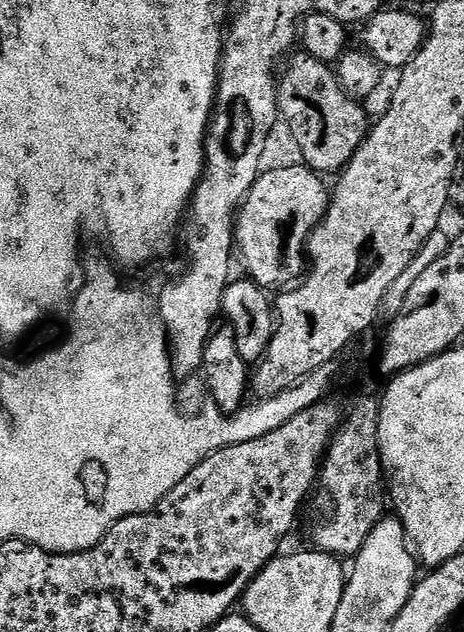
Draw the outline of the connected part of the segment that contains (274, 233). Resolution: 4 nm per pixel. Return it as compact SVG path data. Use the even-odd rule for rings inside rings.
M297 166L263 170L242 200L234 221L234 251L242 258L245 274L263 289L293 284L303 274L306 240L330 203L328 187L318 180L321 178L309 167Z

